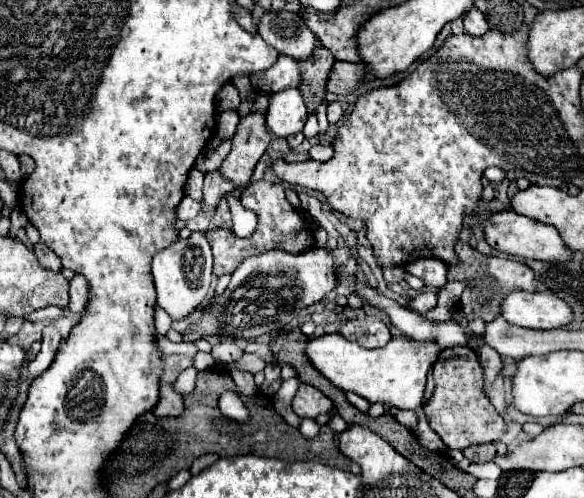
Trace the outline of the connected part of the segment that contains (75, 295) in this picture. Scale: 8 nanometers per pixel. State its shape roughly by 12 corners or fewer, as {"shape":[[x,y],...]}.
{"shape":[[82,276],[70,280],[72,312],[84,312],[88,302],[88,282]]}

